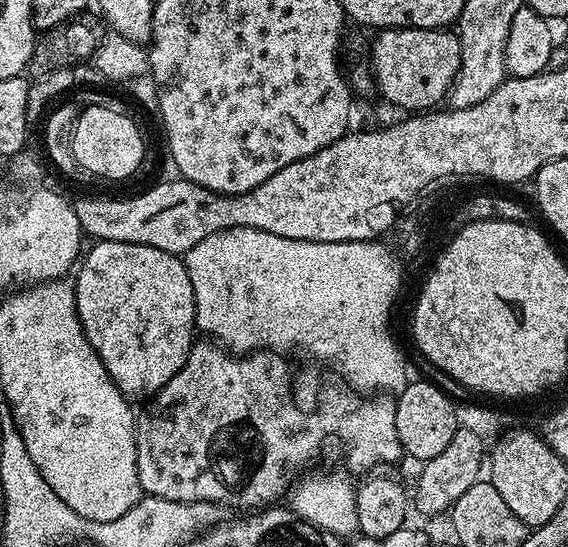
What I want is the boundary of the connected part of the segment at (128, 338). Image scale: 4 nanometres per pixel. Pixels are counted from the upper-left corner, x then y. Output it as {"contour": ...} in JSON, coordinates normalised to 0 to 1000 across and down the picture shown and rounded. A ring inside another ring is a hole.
{"contour":[[[169,441],[165,448],[155,464],[151,459],[144,466],[136,486],[139,503],[129,508],[136,578],[202,707],[225,731],[264,731],[312,687],[333,651],[342,611],[347,611],[343,543],[340,519],[333,519],[329,481],[313,464],[283,461],[283,453],[262,453],[255,446]]]}

